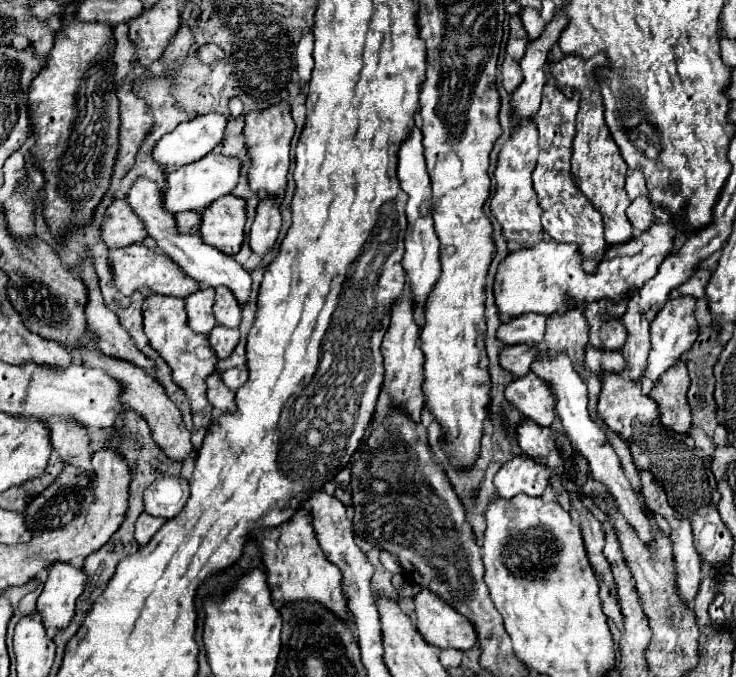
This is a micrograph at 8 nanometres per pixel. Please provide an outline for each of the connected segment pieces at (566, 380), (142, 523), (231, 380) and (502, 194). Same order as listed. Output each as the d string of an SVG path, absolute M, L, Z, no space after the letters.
M544 356L542 360L536 360L532 364L532 372L538 374L540 378L544 378L548 384L552 384L552 392L556 392L556 414L560 420L560 428L566 432L568 440L572 442L572 446L588 460L590 464L590 476L598 482L604 484L606 492L612 496L616 508L622 512L622 516L634 526L634 530L638 532L638 536L644 542L652 542L652 534L650 534L650 524L646 514L642 512L642 504L638 500L638 496L634 494L628 478L624 476L624 470L620 466L620 460L616 456L616 452L612 450L612 446L608 444L608 438L604 436L604 430L600 430L588 414L588 394L586 394L586 384L580 380L580 376L576 374L576 370L572 368L570 360L566 356L558 356L558 358L548 358Z
M142 512L140 518L136 520L136 542L138 542L140 546L148 544L148 540L152 538L152 534L156 534L156 530L158 530L164 522L166 522L164 518L154 518L154 516Z
M230 368L226 372L222 372L222 382L230 388L230 390L238 390L244 382L248 380L248 368Z
M528 124L528 128L514 128L512 138L504 144L498 166L494 170L496 176L496 194L490 202L490 210L498 224L502 226L502 236L506 242L516 242L522 248L532 248L542 242L544 228L540 224L540 206L536 200L536 192L532 188L532 172L536 168L540 148L536 136L536 124Z

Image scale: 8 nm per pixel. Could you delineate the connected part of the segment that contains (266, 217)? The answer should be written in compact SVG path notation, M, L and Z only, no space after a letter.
M262 200L256 210L256 220L250 232L250 248L258 256L272 252L274 242L280 232L280 210L278 200Z

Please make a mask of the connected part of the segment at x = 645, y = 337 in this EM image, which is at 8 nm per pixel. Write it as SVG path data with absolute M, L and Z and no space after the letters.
M630 292L632 298L628 302L628 310L622 318L626 330L628 330L628 340L622 348L622 356L628 366L628 376L630 380L640 380L644 370L646 370L646 358L650 352L650 324L644 314L640 314L636 292Z

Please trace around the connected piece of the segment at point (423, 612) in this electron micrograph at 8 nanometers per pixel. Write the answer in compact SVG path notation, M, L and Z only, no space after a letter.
M428 588L420 590L414 596L414 612L416 628L428 644L442 650L470 650L476 644L474 626L448 604L444 604L444 600L440 600L440 596L430 592Z

